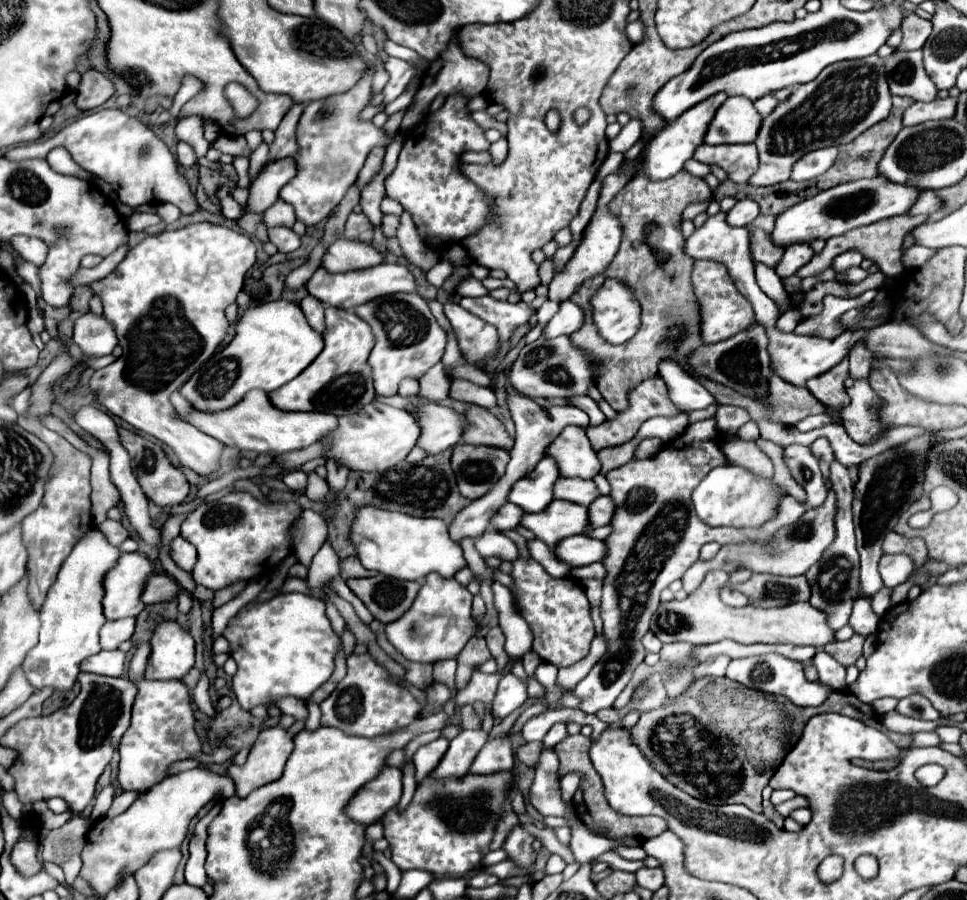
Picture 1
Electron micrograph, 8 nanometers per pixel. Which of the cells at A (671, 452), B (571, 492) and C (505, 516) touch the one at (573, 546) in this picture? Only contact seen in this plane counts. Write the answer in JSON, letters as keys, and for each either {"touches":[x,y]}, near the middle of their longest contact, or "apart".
{"A":{"touches":[605,550]},"B":"apart","C":"apart"}

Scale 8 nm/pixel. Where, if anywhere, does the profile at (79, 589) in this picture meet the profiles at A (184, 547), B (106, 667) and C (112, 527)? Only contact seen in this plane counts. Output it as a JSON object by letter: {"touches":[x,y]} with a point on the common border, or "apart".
{"A":"apart","B":{"touches":[85,658]},"C":{"touches":[105,537]}}

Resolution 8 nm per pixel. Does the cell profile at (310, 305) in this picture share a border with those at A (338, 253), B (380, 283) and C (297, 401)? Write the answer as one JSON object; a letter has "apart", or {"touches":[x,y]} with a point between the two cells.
{"A":"apart","B":{"touches":[317,299]},"C":{"touches":[324,319]}}

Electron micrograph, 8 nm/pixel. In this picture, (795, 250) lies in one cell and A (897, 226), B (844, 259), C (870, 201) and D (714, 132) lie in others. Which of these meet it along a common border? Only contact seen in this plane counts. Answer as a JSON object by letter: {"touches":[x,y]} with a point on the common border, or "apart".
{"A":{"touches":[805,263]},"B":"apart","C":{"touches":[798,242]},"D":"apart"}

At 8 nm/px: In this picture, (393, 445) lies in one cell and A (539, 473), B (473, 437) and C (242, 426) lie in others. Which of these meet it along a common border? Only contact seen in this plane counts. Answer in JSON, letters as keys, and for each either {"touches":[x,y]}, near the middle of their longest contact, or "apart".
{"A":"apart","B":"apart","C":{"touches":[332,429]}}

